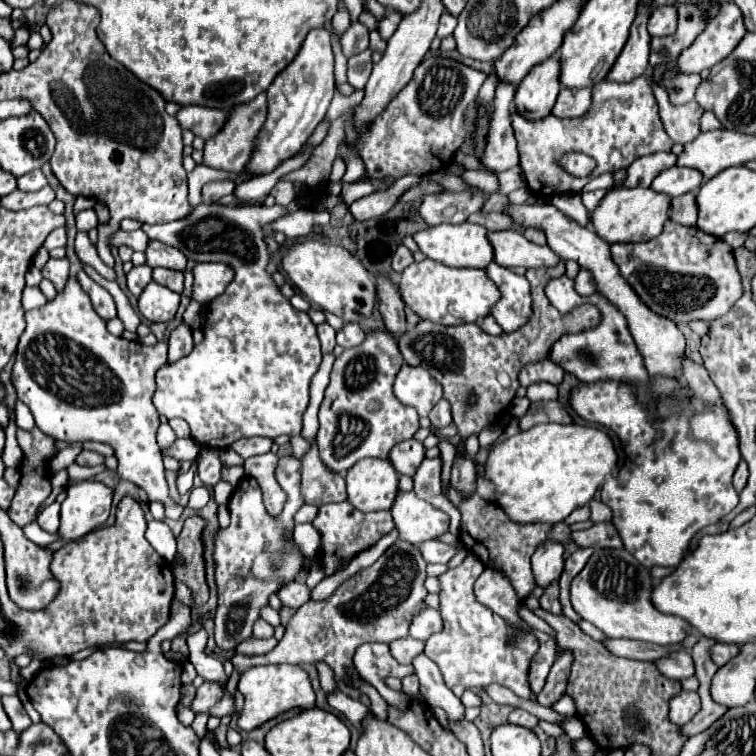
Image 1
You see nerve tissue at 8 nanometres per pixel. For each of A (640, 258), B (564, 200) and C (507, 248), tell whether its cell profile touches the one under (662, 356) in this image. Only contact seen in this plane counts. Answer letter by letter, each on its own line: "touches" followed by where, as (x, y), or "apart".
A: touches (637, 293)
B: touches (567, 215)
C: touches (554, 251)

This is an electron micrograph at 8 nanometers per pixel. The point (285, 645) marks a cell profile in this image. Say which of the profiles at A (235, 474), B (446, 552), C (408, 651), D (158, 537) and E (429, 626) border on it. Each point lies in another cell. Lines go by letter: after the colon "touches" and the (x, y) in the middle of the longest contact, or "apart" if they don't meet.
A: apart
B: touches (421, 555)
C: touches (399, 638)
D: apart
E: touches (412, 618)

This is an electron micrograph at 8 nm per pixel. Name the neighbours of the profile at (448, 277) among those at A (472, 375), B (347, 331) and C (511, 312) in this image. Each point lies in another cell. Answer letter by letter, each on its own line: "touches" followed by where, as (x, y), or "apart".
A: touches (448, 325)
B: apart
C: touches (496, 286)

